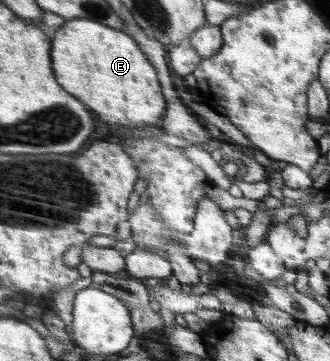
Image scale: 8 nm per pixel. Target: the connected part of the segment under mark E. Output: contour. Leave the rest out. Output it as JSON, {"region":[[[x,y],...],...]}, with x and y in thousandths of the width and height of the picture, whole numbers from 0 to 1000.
{"region":[[[224,50],[161,83],[164,91],[164,202],[188,224],[188,247],[224,258],[242,280],[261,280],[291,319],[339,352],[461,349],[497,313],[503,280],[491,269],[479,191],[452,169],[448,155],[406,105],[370,83],[345,80],[285,53]]]}

